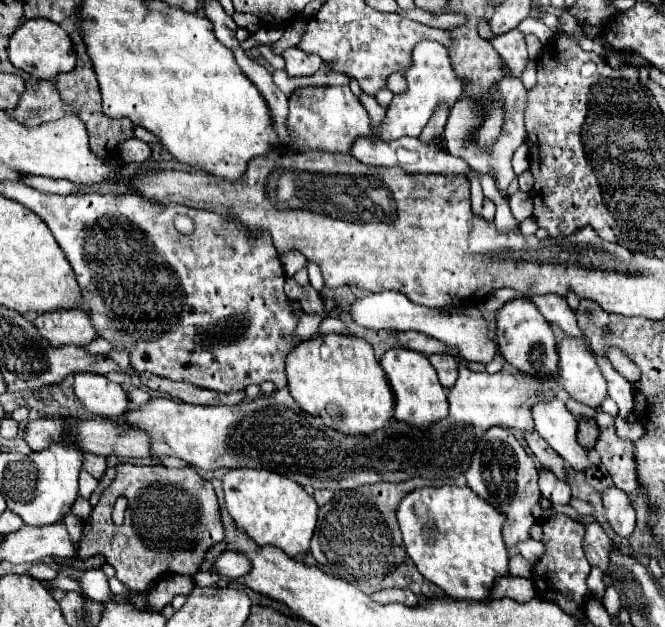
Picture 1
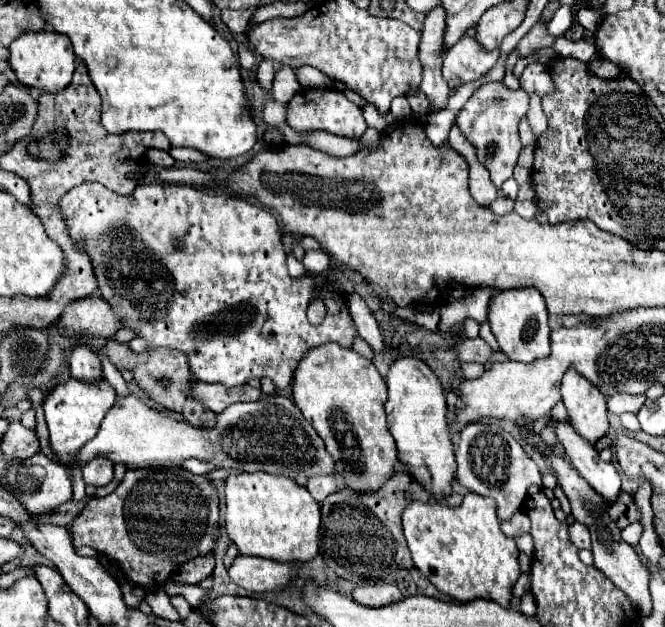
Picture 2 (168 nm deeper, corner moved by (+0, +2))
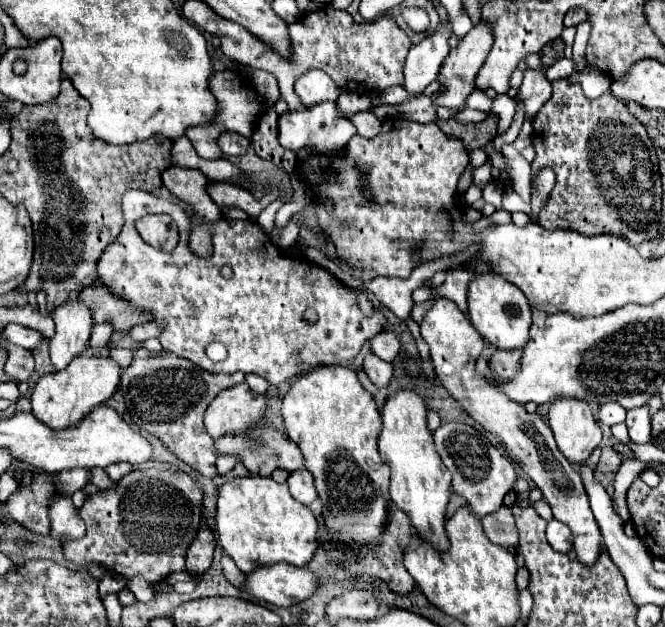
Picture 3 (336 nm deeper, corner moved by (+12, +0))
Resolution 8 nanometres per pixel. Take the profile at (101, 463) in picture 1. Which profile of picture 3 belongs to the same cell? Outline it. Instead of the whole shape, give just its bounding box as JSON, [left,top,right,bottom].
[92,469,114,489]

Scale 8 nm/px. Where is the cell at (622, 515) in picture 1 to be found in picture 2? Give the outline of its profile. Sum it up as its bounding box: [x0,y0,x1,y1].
[622,521,642,545]

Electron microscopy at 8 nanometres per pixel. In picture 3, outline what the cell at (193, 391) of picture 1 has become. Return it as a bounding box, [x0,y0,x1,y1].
[204,383,266,439]

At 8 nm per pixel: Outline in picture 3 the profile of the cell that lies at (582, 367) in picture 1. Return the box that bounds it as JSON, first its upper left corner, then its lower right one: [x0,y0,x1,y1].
[548,399,602,465]

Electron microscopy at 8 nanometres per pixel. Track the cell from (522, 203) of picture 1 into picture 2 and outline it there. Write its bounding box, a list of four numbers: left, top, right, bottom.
[490,195,514,215]

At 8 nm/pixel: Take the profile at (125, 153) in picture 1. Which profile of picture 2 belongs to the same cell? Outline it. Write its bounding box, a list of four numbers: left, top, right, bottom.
[146,149,174,167]

